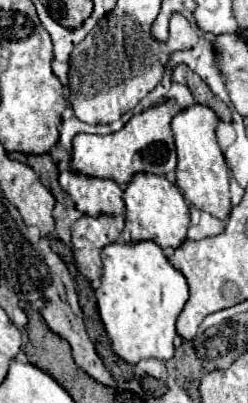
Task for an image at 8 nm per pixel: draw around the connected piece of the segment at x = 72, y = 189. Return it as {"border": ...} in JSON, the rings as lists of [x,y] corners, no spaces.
{"border":[[[64,170],[60,172],[60,186],[72,198],[72,202],[82,214],[100,216],[124,212],[124,190],[114,180]]]}

